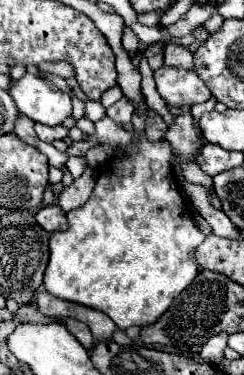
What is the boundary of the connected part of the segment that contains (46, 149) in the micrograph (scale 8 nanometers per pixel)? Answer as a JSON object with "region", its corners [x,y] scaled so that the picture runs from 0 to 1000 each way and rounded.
{"region":[[[160,379],[152,384],[152,395],[201,421],[201,437],[209,443],[234,443],[234,448],[250,448],[266,432],[275,432],[275,411],[266,405],[242,405],[217,384],[184,384],[184,379]]]}

